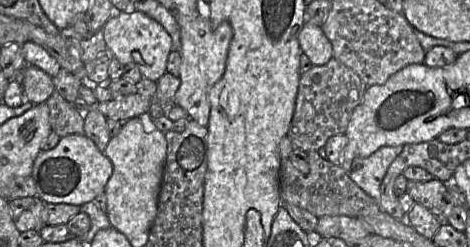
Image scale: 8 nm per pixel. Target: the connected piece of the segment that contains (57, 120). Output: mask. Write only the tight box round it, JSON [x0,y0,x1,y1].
[45,91,85,137]

